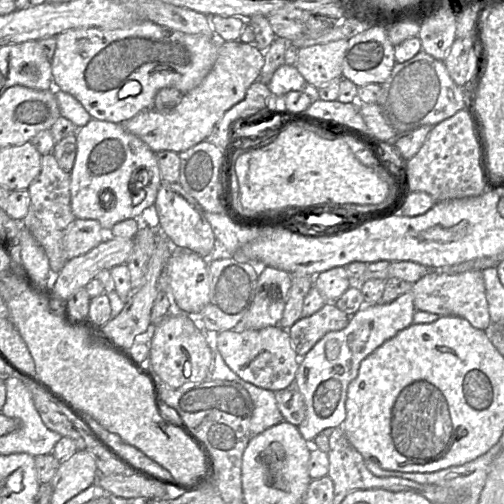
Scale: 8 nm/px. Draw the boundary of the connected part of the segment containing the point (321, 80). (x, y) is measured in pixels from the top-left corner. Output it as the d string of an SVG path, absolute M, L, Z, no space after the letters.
M347 39L298 49L296 69L316 89L342 77Z

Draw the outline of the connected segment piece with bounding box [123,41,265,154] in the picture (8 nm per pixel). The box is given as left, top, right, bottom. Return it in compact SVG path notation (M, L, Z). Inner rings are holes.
M221 42L211 71L196 88L183 95L175 108L167 113L154 109L143 111L125 122L124 128L155 153L173 151L179 154L205 141L224 113L241 102L248 88L259 80L264 66L264 53L254 44Z

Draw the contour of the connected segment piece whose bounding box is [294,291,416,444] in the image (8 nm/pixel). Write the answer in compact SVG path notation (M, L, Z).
M411 291L387 304L364 305L350 316L344 329L328 332L300 358L294 386L304 399L306 416L298 430L308 443L326 428L342 427L348 386L358 375L361 362L385 341L409 327L415 312Z

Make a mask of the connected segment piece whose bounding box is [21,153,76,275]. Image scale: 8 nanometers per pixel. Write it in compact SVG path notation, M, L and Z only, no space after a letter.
M52 153L42 155L41 171L29 185L30 195L28 212L21 221L43 248L53 275L58 275L68 261L63 250L63 239L68 227L76 219L71 210L70 173L65 172L58 165Z

